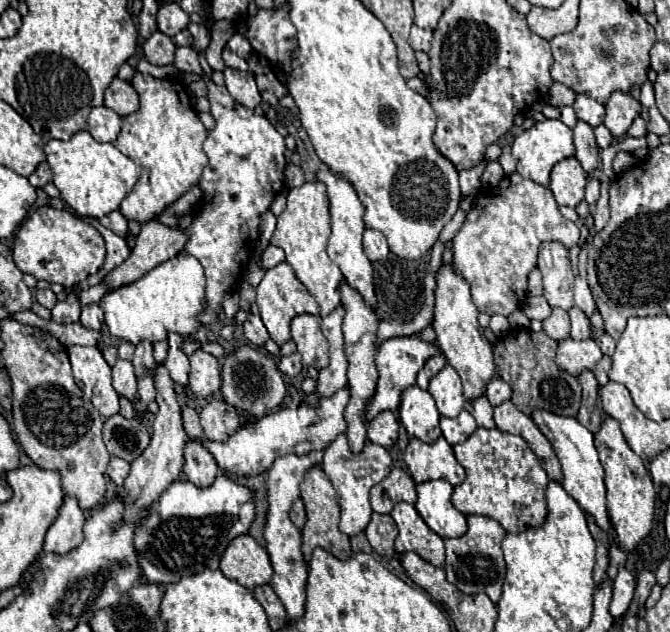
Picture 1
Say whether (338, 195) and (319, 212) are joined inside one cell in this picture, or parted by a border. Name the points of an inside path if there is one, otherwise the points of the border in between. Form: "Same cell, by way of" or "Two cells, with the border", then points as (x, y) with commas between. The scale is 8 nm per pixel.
Two cells, with the border (316, 180), (322, 181), (326, 185), (330, 201), (331, 234), (326, 246), (326, 252), (339, 266), (344, 278)

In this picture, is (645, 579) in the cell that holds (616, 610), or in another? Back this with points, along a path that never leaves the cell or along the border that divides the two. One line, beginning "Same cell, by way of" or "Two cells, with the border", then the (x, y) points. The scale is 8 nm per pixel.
Two cells, with the border (627, 614), (627, 611), (629, 610), (631, 603), (633, 602), (633, 597), (635, 594), (635, 574)

